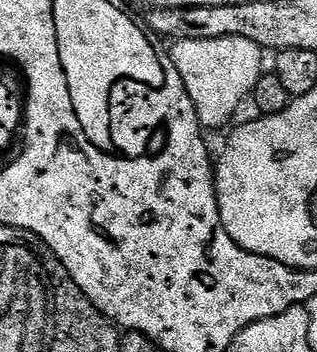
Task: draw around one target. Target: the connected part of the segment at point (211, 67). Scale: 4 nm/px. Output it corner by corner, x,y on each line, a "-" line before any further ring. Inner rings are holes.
185,39
174,42
169,52
177,67
177,75
181,75
185,83
185,91
189,91
189,99
193,99
197,119
207,131
222,125
230,126
236,120
235,112
242,107
246,97
248,100
254,94
265,72
265,51
253,43
253,39

